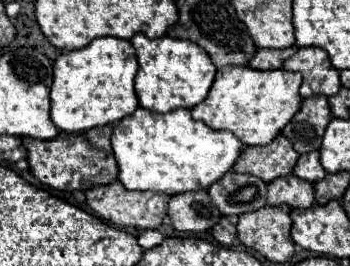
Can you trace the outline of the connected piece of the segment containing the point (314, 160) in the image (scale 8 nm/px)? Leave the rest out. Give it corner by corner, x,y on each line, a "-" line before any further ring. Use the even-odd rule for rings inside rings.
310,151
300,155
298,165
294,167
294,175
308,181
308,183
318,183
320,179
326,177
326,171
320,165
320,153
318,151

